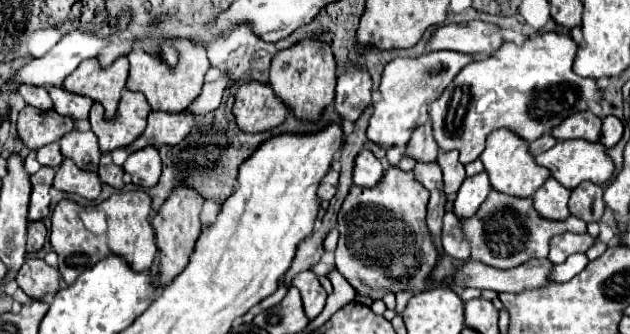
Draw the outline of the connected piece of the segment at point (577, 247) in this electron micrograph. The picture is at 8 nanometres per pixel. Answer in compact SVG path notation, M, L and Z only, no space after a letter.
M565 232L565 234L559 234L559 236L555 236L551 240L551 252L549 252L547 258L553 264L561 264L571 254L587 252L593 244L595 244L595 238L589 236L589 234L571 234L571 232Z

